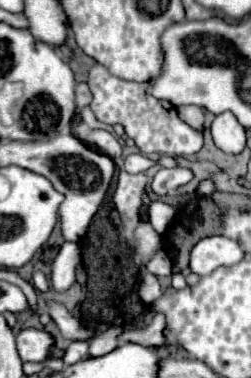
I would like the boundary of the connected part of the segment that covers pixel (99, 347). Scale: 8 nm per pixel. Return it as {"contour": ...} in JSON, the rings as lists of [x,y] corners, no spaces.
{"contour":[[[117,318],[115,320],[115,326],[105,330],[105,332],[99,332],[91,342],[89,342],[89,352],[87,352],[87,358],[99,358],[103,354],[109,354],[111,350],[115,350],[119,346],[119,340],[117,336],[123,332],[121,324],[125,322],[125,318]]]}

